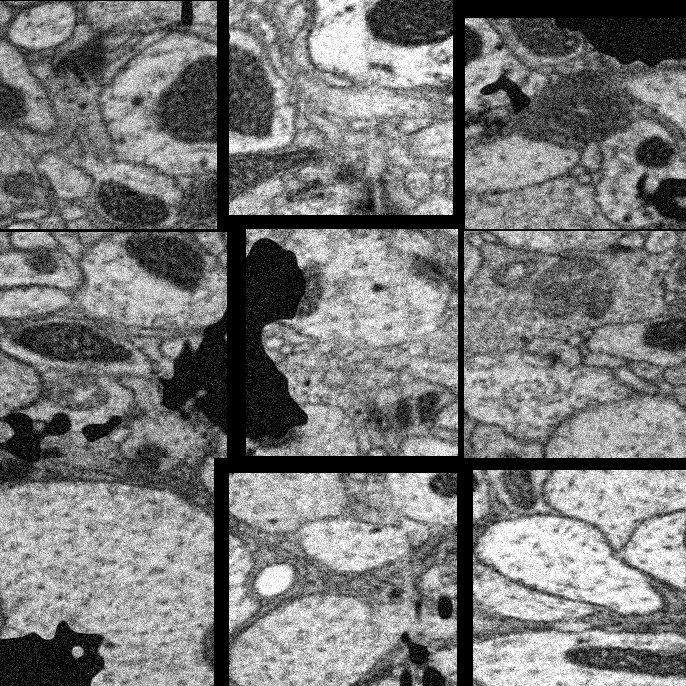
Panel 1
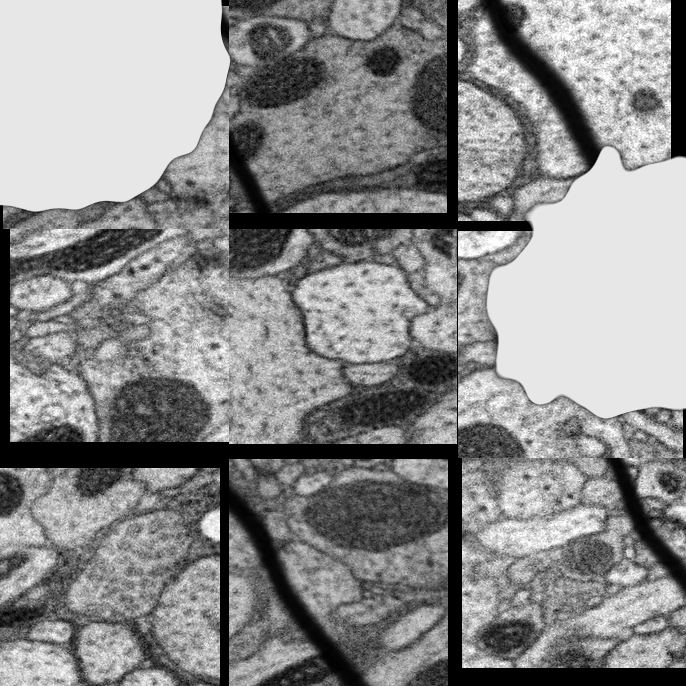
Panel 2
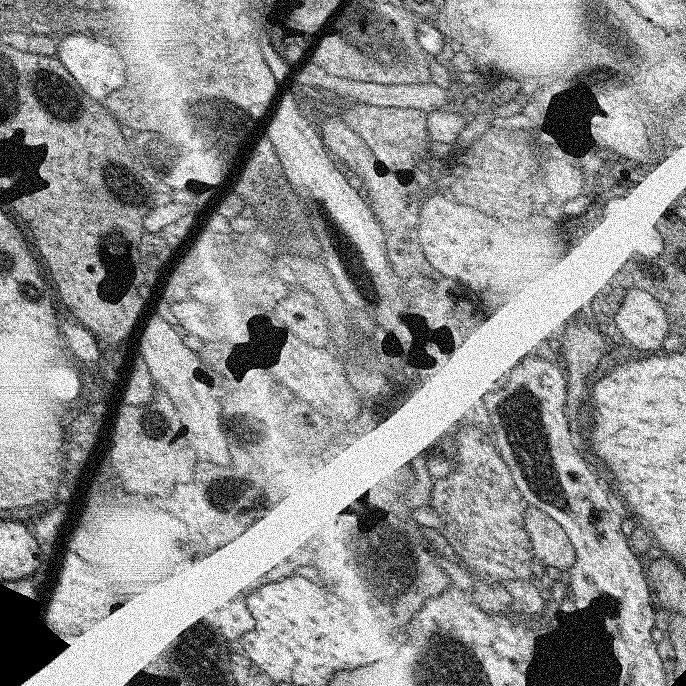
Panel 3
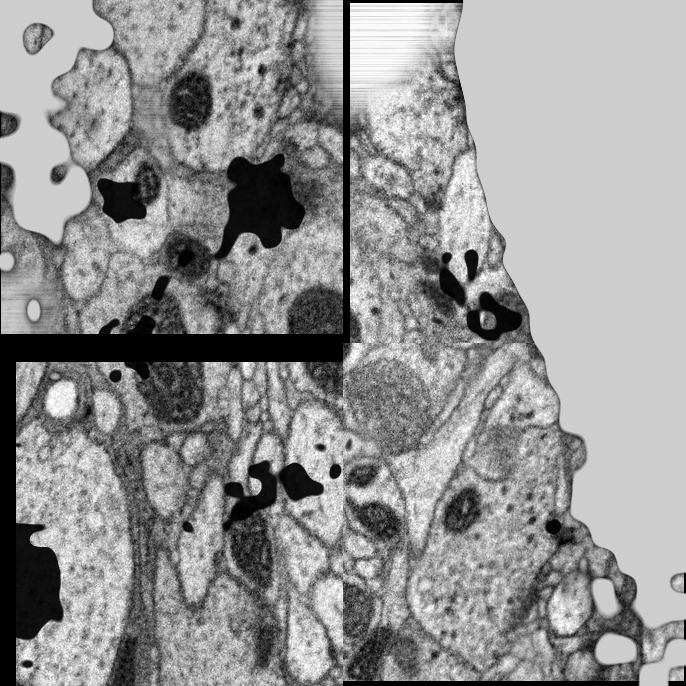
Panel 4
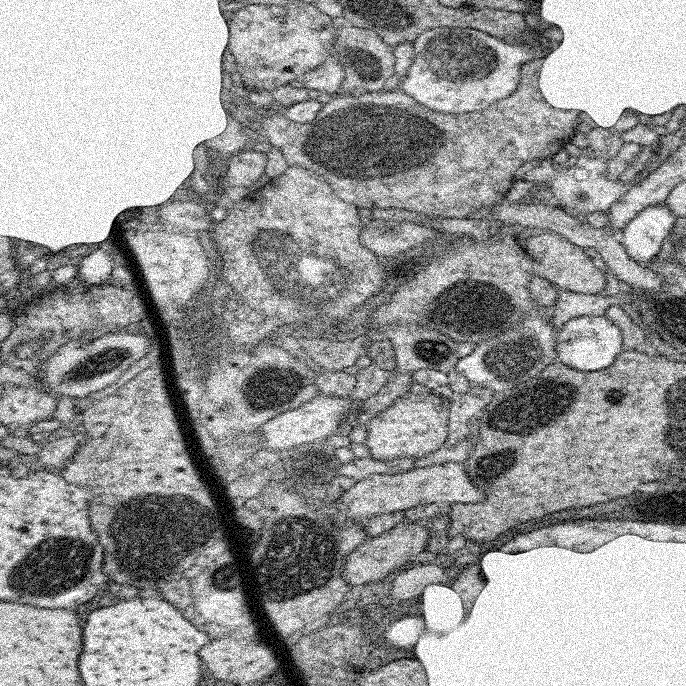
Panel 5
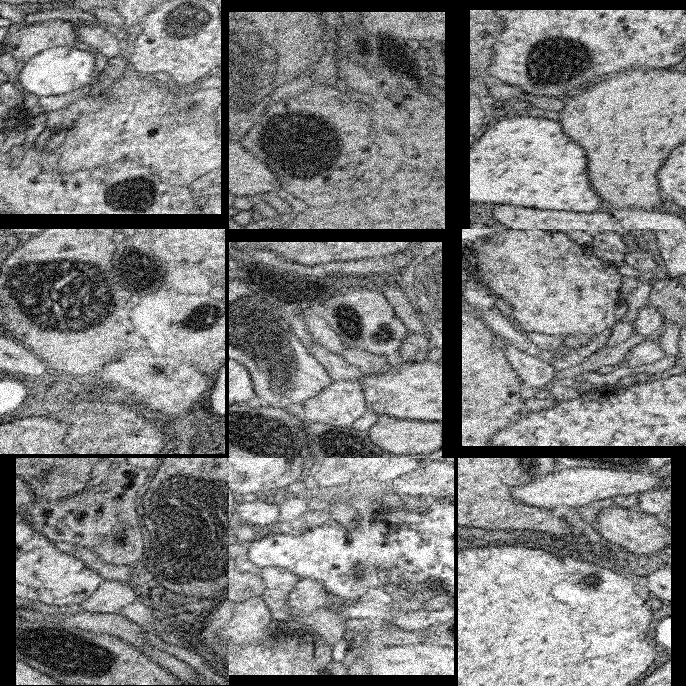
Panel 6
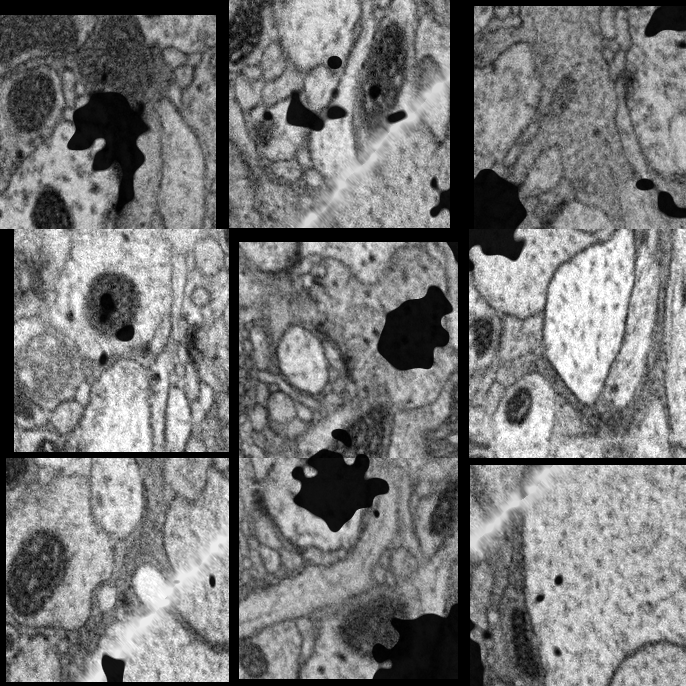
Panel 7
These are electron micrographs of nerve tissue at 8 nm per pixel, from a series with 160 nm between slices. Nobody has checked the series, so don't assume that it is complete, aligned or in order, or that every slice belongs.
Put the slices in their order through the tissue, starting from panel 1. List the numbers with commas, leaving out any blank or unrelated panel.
1, 7, 4, 6, 5, 2, 3

